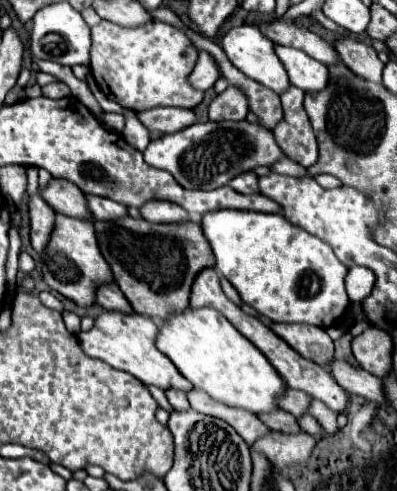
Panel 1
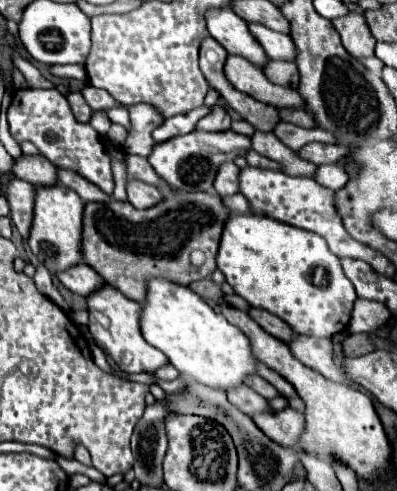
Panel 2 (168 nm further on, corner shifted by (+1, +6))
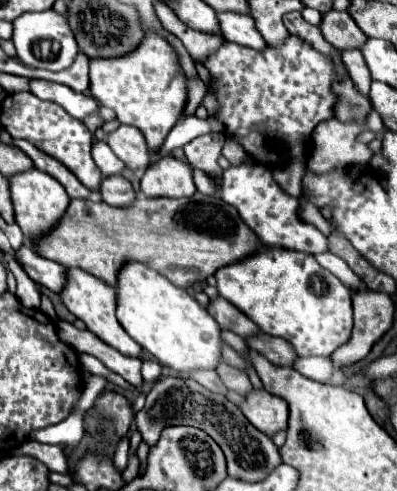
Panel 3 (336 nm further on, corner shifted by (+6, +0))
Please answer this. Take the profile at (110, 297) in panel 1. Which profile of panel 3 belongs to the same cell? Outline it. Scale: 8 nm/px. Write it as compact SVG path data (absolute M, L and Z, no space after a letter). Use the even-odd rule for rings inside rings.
M29 246L17 250L17 260L21 262L29 278L33 278L33 282L49 288L51 292L61 292L65 288L65 278L67 278L65 266L47 260L43 256L37 256L35 250L31 250Z

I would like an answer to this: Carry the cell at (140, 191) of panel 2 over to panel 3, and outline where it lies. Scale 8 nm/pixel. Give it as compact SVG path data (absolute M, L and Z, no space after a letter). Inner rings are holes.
M109 176L101 182L101 200L109 206L117 208L129 208L135 202L137 194L131 186L131 182L123 176Z

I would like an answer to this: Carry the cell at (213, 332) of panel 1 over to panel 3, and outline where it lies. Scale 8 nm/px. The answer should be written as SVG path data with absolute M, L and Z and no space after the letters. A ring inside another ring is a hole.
M129 262L119 272L117 320L161 366L183 376L191 376L197 370L217 370L219 362L223 362L223 338L217 320L185 290L171 284L155 270L149 270L145 264Z

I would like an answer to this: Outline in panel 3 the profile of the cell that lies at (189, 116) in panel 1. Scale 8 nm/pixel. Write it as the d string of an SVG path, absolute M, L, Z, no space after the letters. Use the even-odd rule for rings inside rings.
M121 124L119 130L107 136L107 144L131 170L145 170L151 162L151 152L145 136L141 136L141 130L135 126Z

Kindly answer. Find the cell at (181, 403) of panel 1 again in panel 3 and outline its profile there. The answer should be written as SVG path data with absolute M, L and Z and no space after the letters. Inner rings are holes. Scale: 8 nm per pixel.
M143 360L141 372L143 372L143 380L145 380L145 382L157 382L157 380L161 378L163 368L161 368L159 362L155 362L155 360Z

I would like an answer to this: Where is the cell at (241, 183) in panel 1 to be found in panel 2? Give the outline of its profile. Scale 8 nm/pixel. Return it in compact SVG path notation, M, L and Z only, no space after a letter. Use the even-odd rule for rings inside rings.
M224 162L218 172L216 172L216 180L214 180L214 190L220 196L232 196L238 192L238 166L234 162Z

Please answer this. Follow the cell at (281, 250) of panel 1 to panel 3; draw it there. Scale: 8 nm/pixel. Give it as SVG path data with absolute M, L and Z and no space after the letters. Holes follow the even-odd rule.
M263 246L261 250L249 254L245 260L237 260L225 268L219 268L215 272L215 278L219 296L245 312L265 334L281 336L291 342L299 356L331 356L351 336L351 290L341 284L341 280L337 280L333 274L329 274L329 270L325 270L311 254Z

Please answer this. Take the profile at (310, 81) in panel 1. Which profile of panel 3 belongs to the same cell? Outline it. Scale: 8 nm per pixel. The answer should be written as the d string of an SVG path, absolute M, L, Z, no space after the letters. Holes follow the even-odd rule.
M221 12L221 14L217 14L217 18L219 18L225 40L253 48L253 50L267 48L267 42L261 36L261 32L257 30L251 16L243 16L243 14L235 14L235 12Z

